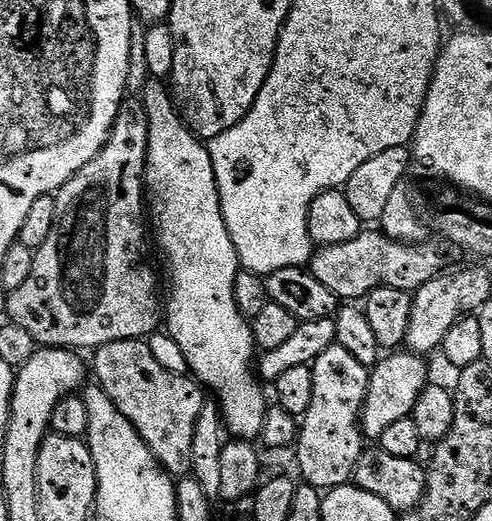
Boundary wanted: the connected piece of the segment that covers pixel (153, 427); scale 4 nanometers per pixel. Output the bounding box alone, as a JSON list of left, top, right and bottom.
[99,340,206,459]

